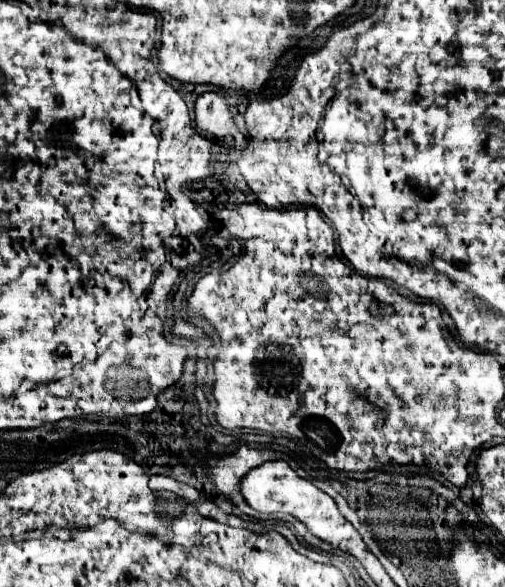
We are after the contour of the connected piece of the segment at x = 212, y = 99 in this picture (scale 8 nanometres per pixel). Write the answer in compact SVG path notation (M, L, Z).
M205 93L195 103L195 125L199 131L213 135L221 145L237 145L245 141L233 123L233 109L217 93Z

